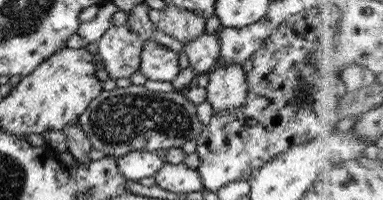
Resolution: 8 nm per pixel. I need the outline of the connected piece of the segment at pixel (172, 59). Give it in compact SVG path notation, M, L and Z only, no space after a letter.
M145 38L141 47L141 64L138 70L147 80L170 84L178 74L181 74L178 54L148 38Z

